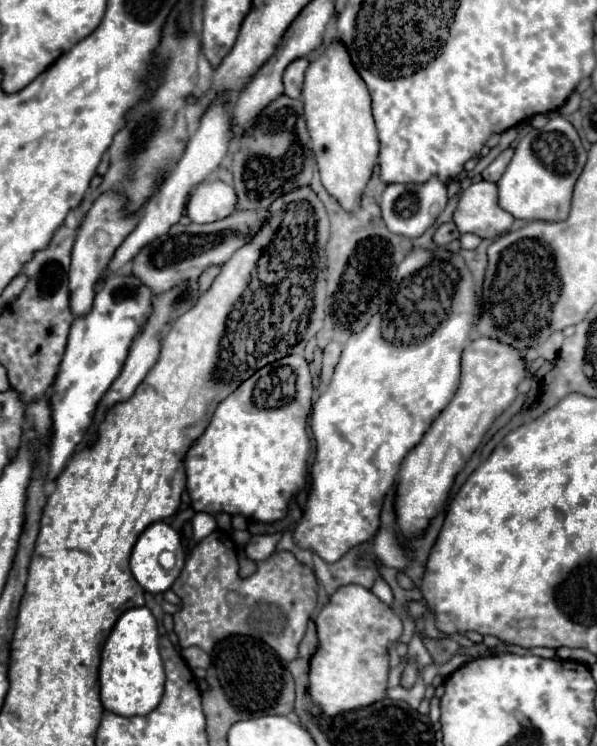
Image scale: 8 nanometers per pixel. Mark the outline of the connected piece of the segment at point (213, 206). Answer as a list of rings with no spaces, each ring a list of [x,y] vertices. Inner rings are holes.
[[[223,181],[201,183],[187,203],[187,217],[193,223],[213,223],[237,209],[235,189]]]

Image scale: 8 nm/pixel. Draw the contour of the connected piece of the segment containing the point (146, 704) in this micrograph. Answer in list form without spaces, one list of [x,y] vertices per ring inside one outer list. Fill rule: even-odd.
[[[147,607],[129,609],[115,623],[103,651],[99,665],[99,685],[101,685],[101,703],[107,711],[133,717],[151,713],[163,695],[165,671],[159,655],[159,631],[157,621]]]

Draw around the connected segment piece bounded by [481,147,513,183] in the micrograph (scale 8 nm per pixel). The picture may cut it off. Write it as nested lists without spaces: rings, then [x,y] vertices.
[[[509,147],[509,149],[505,149],[481,175],[483,175],[483,179],[485,181],[491,181],[491,183],[497,183],[499,179],[501,179],[501,175],[503,175],[503,171],[507,169],[507,165],[509,165],[509,161],[511,161],[511,157],[513,157],[513,149]]]

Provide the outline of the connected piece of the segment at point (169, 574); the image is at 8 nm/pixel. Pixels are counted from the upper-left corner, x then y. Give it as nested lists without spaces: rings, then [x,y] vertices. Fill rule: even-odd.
[[[163,521],[149,525],[137,539],[131,553],[133,577],[145,591],[153,595],[163,593],[173,585],[173,581],[179,577],[183,569],[183,563],[185,563],[185,553],[181,549],[181,539],[177,531]],[[161,551],[175,553],[177,563],[173,569],[163,569],[159,565],[157,559]]]

